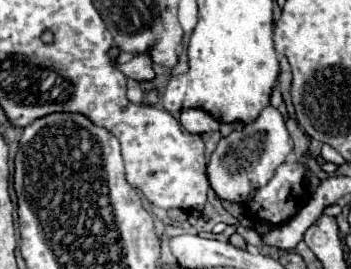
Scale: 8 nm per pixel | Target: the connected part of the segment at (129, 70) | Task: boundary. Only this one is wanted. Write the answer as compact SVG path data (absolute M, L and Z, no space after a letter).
M141 53L141 55L135 55L129 63L125 65L117 65L129 79L135 79L135 81L153 81L155 79L155 71L151 67L151 57L149 53Z

